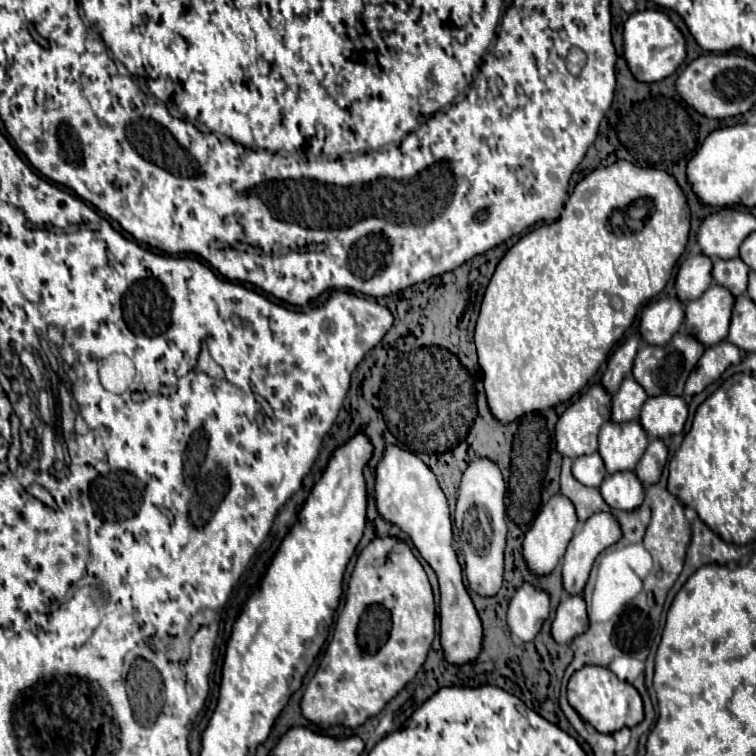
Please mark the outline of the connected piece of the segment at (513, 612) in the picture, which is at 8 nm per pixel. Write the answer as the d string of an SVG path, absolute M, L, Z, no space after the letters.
M524 583L510 599L508 629L520 641L532 641L538 635L548 613L550 613L548 593L536 589L530 583Z

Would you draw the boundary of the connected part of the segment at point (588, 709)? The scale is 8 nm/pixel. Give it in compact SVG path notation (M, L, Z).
M586 665L578 669L568 681L566 697L576 713L600 733L614 733L622 727L634 727L644 719L642 699L638 691L626 681L618 681L618 677L614 677L614 673L610 673L606 667Z

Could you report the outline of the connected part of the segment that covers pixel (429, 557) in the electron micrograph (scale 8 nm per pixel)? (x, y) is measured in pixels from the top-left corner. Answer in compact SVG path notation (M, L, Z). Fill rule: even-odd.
M386 445L382 459L376 465L376 509L382 519L390 521L406 535L410 535L414 547L436 571L440 581L440 641L444 657L452 665L474 663L482 651L482 623L462 583L462 569L452 549L452 521L448 501L438 485L430 467L414 453L400 449L398 445Z

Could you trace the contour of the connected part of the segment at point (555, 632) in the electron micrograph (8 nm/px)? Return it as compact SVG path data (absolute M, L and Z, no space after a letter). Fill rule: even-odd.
M570 597L562 601L556 609L556 617L552 621L552 639L556 643L568 643L574 637L582 635L588 629L586 603L582 597Z

